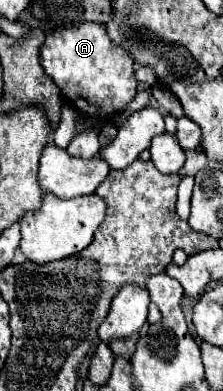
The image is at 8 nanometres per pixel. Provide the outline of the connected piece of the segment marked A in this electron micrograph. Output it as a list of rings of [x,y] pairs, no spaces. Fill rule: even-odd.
[[[81,23],[71,29],[45,33],[39,59],[45,75],[53,79],[61,95],[69,99],[83,117],[109,121],[115,113],[121,113],[137,93],[135,61],[127,51],[111,43],[103,23]]]

